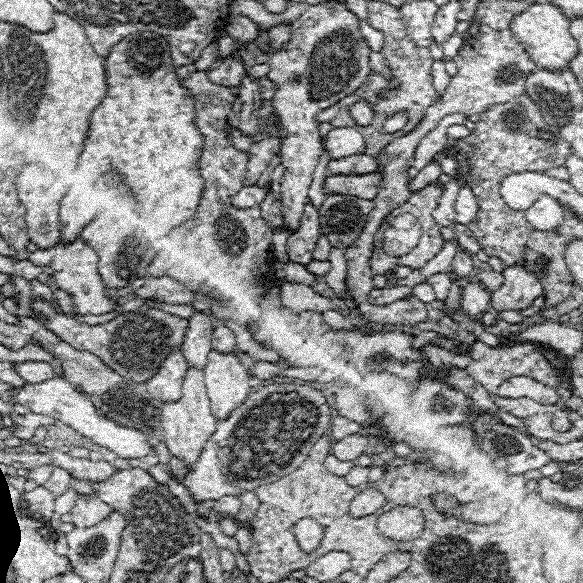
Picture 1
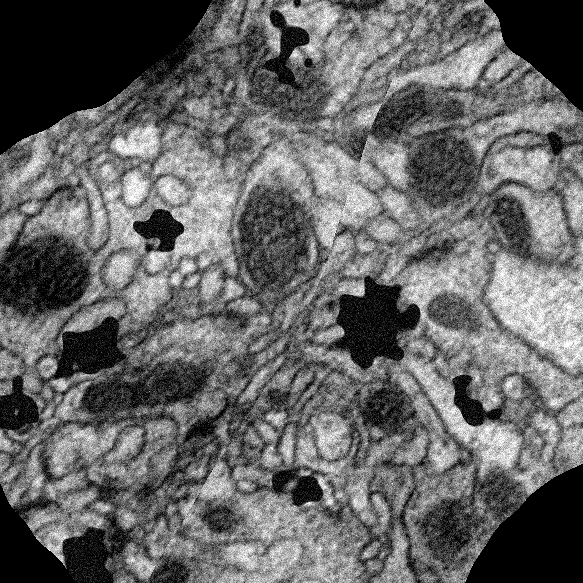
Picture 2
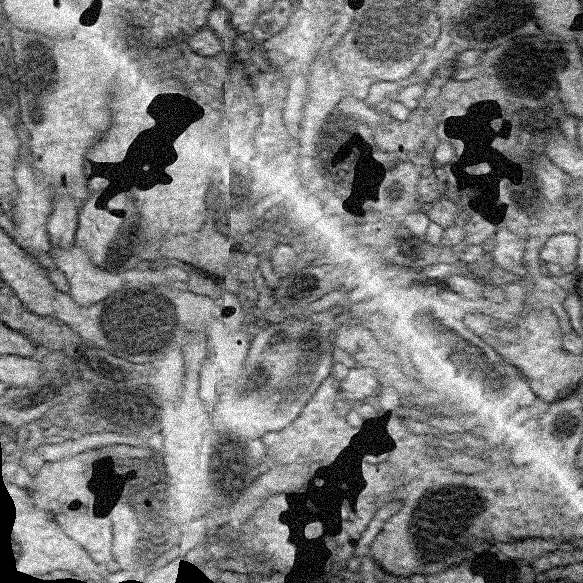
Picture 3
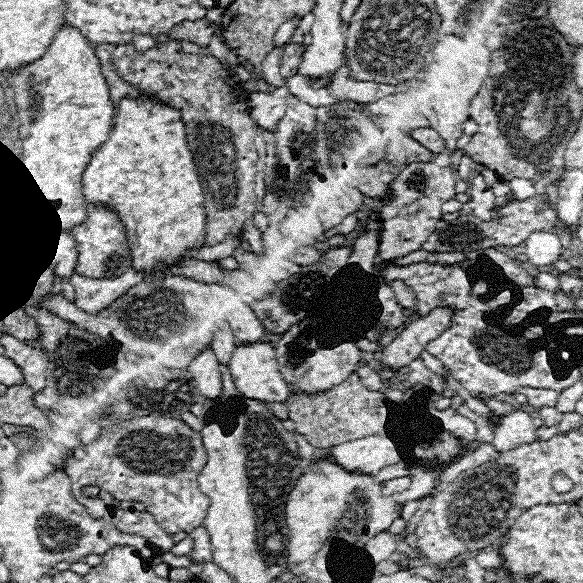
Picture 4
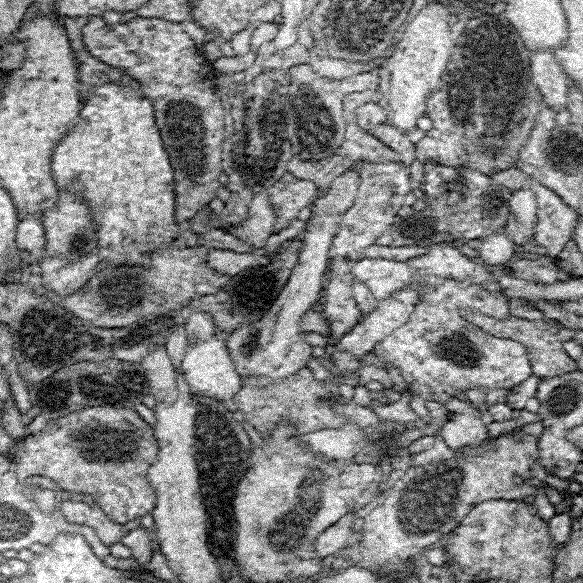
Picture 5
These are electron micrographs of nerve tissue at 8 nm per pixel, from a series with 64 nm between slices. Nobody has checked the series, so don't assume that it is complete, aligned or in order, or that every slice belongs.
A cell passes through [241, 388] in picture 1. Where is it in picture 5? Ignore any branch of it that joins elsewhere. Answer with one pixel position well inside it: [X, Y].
[208, 370]

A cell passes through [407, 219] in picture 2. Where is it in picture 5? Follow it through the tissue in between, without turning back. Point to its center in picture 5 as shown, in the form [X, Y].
[177, 348]

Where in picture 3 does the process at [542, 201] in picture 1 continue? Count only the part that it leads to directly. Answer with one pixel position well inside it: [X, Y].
[555, 185]

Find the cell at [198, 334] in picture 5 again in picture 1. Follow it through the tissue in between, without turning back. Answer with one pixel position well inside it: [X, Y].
[223, 340]

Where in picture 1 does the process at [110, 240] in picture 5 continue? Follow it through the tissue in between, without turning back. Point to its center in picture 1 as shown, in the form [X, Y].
[146, 128]

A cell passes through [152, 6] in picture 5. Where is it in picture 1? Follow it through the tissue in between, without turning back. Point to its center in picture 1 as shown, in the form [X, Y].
[229, 72]

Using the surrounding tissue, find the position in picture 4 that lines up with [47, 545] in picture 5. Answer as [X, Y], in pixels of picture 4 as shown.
[99, 555]

